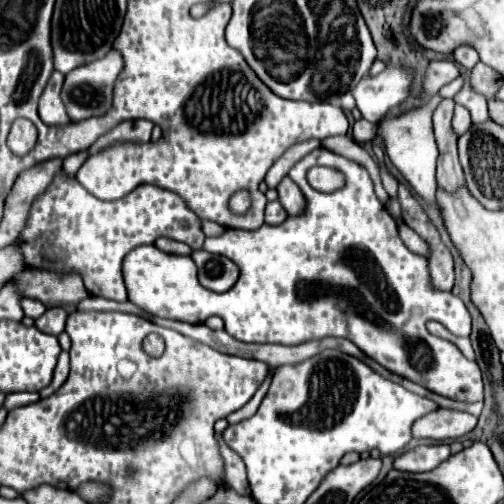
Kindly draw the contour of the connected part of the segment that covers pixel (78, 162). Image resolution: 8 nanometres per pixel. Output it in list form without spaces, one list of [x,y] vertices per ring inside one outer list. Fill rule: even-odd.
[[[84,150],[84,152],[76,152],[76,154],[72,154],[72,156],[66,156],[64,158],[64,172],[68,174],[68,176],[74,176],[76,172],[78,172],[78,168],[86,162],[86,158],[88,158],[88,150]]]

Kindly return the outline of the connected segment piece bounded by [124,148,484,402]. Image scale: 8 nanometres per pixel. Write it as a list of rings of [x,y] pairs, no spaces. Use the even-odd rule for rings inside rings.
[[[316,148],[306,158],[302,158],[288,176],[300,186],[308,200],[308,208],[302,216],[286,218],[278,226],[262,224],[258,230],[226,230],[218,238],[206,238],[206,252],[232,258],[240,268],[240,280],[228,292],[216,294],[202,288],[197,266],[191,256],[160,252],[156,246],[138,246],[124,260],[128,300],[154,316],[188,324],[202,324],[208,316],[220,316],[224,320],[226,332],[240,342],[302,344],[310,340],[322,340],[326,336],[348,338],[386,370],[408,378],[444,398],[464,402],[484,400],[482,374],[478,364],[470,362],[452,342],[436,338],[426,330],[426,322],[436,320],[444,324],[454,336],[470,336],[470,314],[464,302],[452,292],[436,292],[428,284],[430,276],[426,258],[410,252],[404,246],[398,236],[394,218],[386,212],[374,194],[368,172],[344,156],[338,156],[326,148]],[[312,166],[330,166],[344,172],[346,186],[330,194],[314,190],[306,180],[306,172]]]

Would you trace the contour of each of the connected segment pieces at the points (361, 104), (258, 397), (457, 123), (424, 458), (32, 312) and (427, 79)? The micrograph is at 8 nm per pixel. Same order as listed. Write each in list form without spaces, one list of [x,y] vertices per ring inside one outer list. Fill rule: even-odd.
[[[388,66],[378,76],[364,76],[352,90],[356,108],[368,122],[378,122],[390,112],[390,108],[402,104],[408,98],[408,86],[412,72],[402,66]]]
[[[269,373],[248,404],[244,404],[240,410],[236,410],[236,412],[232,412],[232,414],[228,416],[228,422],[230,422],[230,424],[236,424],[236,422],[240,422],[240,420],[250,418],[250,416],[254,416],[254,414],[256,414],[258,406],[260,406],[270,387],[271,377],[272,375]]]
[[[456,106],[456,114],[452,118],[452,130],[454,130],[454,134],[462,136],[464,132],[468,132],[468,126],[472,126],[470,112],[464,106]]]
[[[436,444],[436,446],[416,446],[412,450],[406,450],[404,454],[394,458],[394,468],[404,472],[428,472],[434,470],[442,460],[450,456],[448,444]]]
[[[22,298],[20,306],[22,306],[24,314],[30,316],[30,318],[34,318],[34,320],[40,318],[44,314],[44,310],[46,310],[46,306],[40,300],[34,300],[34,298]]]
[[[434,60],[428,64],[426,68],[426,76],[424,76],[424,92],[428,96],[436,96],[438,90],[452,82],[456,76],[460,76],[460,68],[454,64],[454,60]]]

